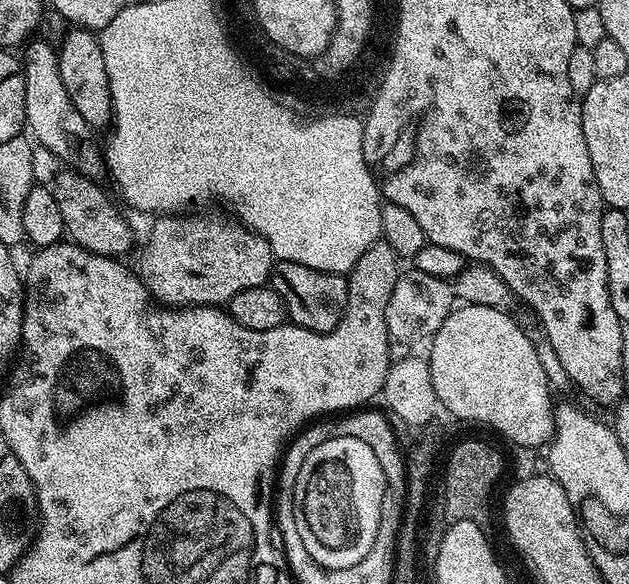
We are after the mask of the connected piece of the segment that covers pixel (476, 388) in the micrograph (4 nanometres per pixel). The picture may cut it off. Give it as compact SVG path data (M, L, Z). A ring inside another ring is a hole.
M464 303L462 307L456 307L448 314L431 340L429 363L433 383L438 387L440 397L445 399L445 406L462 416L472 416L479 422L495 424L496 430L513 434L514 440L546 445L555 434L555 409L551 400L553 388L548 383L533 343L523 333L520 321L503 308L471 303Z

